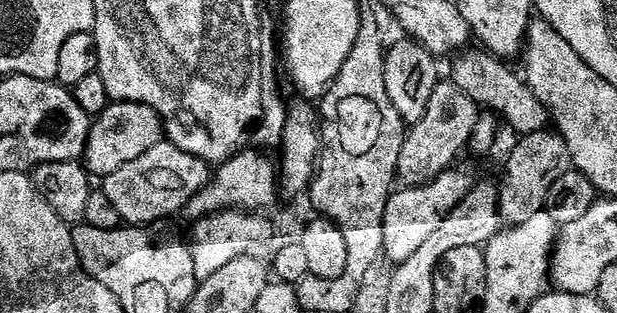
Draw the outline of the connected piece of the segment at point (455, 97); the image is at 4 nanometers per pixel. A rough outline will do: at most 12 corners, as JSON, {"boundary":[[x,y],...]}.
{"boundary":[[450,80],[408,129],[398,181],[424,186],[470,147],[481,107]]}

